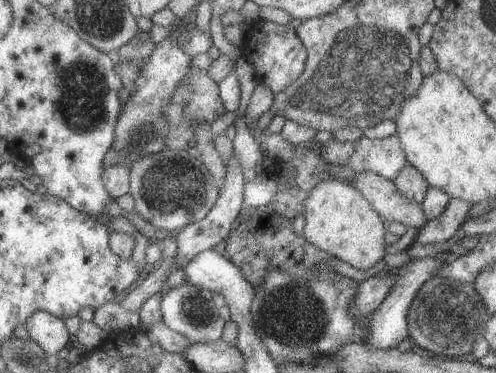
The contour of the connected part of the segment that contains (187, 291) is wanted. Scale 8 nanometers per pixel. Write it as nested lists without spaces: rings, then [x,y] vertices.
[[[188,282],[177,286],[163,296],[162,320],[175,332],[187,336],[187,340],[193,343],[211,344],[221,340],[223,330],[226,327],[226,320],[221,316],[215,304],[213,292],[207,289],[197,288]]]

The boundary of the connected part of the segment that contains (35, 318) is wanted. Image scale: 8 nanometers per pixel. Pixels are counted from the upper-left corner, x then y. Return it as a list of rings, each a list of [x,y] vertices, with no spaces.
[[[47,311],[33,314],[25,326],[30,337],[43,348],[47,356],[56,355],[59,350],[69,348],[75,343],[75,339],[65,326],[65,320]]]

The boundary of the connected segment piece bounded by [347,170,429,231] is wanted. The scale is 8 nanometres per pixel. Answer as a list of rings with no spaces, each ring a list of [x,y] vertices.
[[[363,170],[354,172],[354,179],[347,184],[355,186],[371,205],[388,222],[399,222],[407,228],[423,229],[427,224],[427,214],[422,204],[411,201],[401,195],[395,181],[381,174]]]

